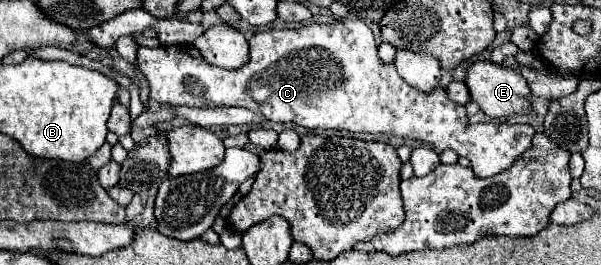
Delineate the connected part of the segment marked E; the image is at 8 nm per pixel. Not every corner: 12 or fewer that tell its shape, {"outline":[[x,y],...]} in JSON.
{"outline":[[475,61],[465,71],[471,99],[487,117],[529,107],[515,69]]}

